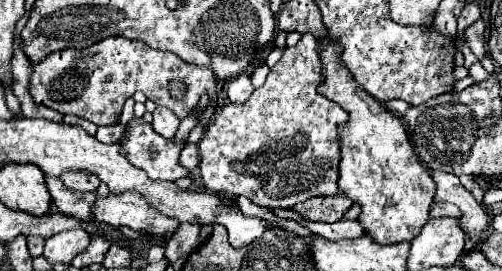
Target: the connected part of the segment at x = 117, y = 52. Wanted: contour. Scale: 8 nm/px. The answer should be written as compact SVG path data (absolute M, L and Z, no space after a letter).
M122 36L104 38L102 42L96 42L94 46L86 48L86 50L60 50L60 52L48 54L46 60L42 60L34 66L34 74L30 78L30 92L34 96L34 102L44 104L48 108L54 108L62 114L82 116L82 118L90 120L92 124L96 124L96 126L118 124L124 102L136 90L142 90L146 94L146 98L152 100L154 104L166 106L172 112L176 112L176 116L180 120L184 120L186 116L190 116L194 112L202 94L208 94L210 104L198 114L198 124L202 124L202 126L206 126L212 120L212 116L218 108L218 80L216 80L214 72L210 72L210 68L200 68L200 66L194 66L194 64L186 64L182 58L178 58L172 52L154 50L144 42L128 40L128 38L122 38Z

